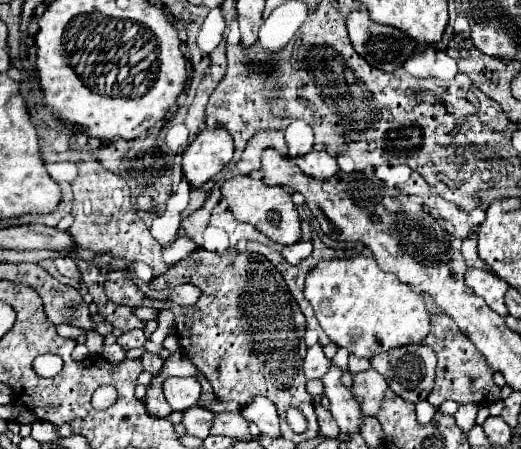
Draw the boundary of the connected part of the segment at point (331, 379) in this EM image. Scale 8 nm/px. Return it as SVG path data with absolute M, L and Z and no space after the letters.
M332 364L332 370L328 370L328 374L324 374L322 384L324 384L324 394L330 398L330 412L334 416L334 420L338 422L342 432L358 432L360 428L360 408L358 402L352 398L352 392L342 386L340 382L342 370Z

